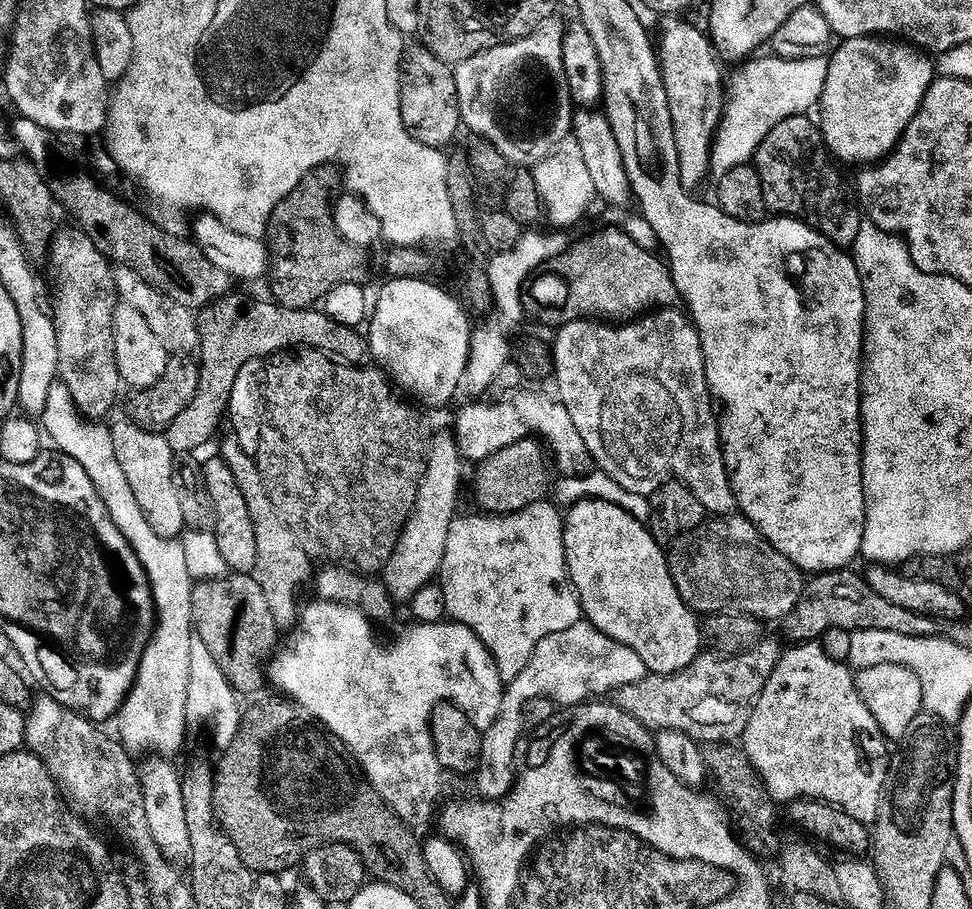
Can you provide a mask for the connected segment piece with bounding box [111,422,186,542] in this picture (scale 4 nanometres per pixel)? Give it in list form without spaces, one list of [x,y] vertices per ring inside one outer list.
[[[131,422],[123,423],[111,429],[118,466],[122,466],[122,474],[126,474],[126,482],[134,492],[134,498],[154,534],[158,534],[165,541],[175,541],[185,531],[186,526],[184,508],[180,505],[176,480],[172,477],[176,468],[172,465],[174,453],[168,445],[168,437],[158,432],[142,430]]]

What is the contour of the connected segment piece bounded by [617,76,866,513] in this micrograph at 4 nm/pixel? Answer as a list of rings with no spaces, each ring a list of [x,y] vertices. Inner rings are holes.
[[[652,76],[652,92],[648,92],[648,104],[656,104],[656,112],[652,112],[652,120],[644,124],[640,116],[632,116],[632,132],[620,132],[617,142],[623,147],[626,174],[629,178],[629,186],[635,203],[644,211],[644,220],[652,227],[652,232],[664,243],[668,251],[666,263],[672,270],[672,281],[680,292],[681,301],[686,305],[687,315],[696,330],[700,334],[700,344],[704,347],[704,377],[708,380],[708,391],[714,397],[715,403],[724,407],[724,417],[719,417],[718,427],[720,430],[720,443],[724,449],[724,464],[728,468],[728,475],[732,482],[732,492],[736,496],[736,502],[741,513],[752,512],[752,500],[768,500],[768,504],[784,504],[784,500],[864,500],[864,479],[862,478],[862,425],[860,423],[860,378],[862,375],[862,357],[866,351],[866,321],[864,319],[864,287],[860,285],[860,275],[856,269],[855,259],[847,251],[841,250],[827,240],[825,236],[818,235],[809,224],[803,224],[800,220],[791,218],[764,218],[759,222],[744,224],[741,220],[730,218],[726,212],[721,212],[719,207],[707,208],[696,200],[691,200],[689,193],[680,182],[680,167],[678,166],[678,154],[676,153],[676,139],[672,129],[672,116],[668,113],[668,99],[664,93],[664,82],[662,76]]]

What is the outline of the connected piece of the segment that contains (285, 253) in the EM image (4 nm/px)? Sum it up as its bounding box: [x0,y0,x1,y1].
[266,172,368,310]

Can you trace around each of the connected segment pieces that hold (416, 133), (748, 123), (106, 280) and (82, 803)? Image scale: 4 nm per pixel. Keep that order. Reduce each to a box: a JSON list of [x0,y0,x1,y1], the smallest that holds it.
[[400,46,462,149],[711,56,828,176],[50,227,122,422],[23,695,141,817]]

